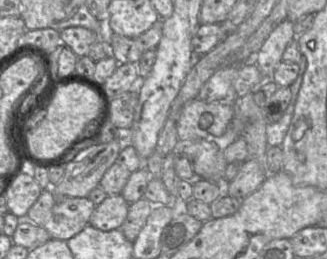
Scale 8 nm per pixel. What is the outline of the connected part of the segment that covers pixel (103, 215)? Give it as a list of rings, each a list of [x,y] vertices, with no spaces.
[[[121,194],[108,195],[108,197],[96,206],[89,225],[102,230],[111,231],[121,229],[129,211],[130,204]]]

